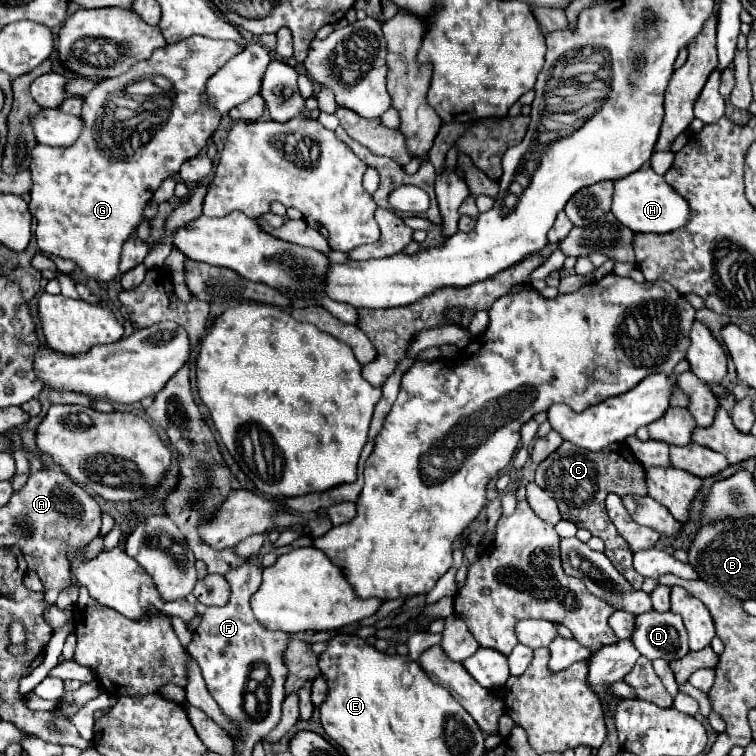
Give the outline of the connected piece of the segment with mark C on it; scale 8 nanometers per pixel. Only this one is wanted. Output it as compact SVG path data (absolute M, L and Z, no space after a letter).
M563 442L549 458L545 458L535 470L535 484L551 494L557 502L561 516L573 522L579 528L587 528L593 536L599 536L605 542L605 556L619 568L619 572L639 590L643 584L643 576L635 572L631 560L633 552L629 550L627 542L619 536L617 528L611 524L607 510L605 510L605 496L609 492L617 492L619 496L625 494L647 494L645 488L645 470L635 460L633 452L627 444L611 444L599 452L591 452L585 448L577 448L571 442Z

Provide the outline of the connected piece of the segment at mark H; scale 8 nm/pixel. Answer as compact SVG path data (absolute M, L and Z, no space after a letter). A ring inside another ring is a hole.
M649 164L639 168L639 172L633 172L631 176L625 176L623 180L615 182L615 192L613 192L613 208L611 212L615 218L631 228L633 232L653 232L653 234L667 234L673 230L683 228L687 224L691 208L675 188L671 188L663 176L655 174Z

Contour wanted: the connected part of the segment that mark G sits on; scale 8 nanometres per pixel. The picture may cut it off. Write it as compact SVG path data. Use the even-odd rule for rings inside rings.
M191 36L159 48L149 60L135 64L131 72L103 80L85 98L81 112L85 130L73 146L53 148L37 144L29 166L33 176L29 210L37 218L35 236L39 248L47 254L73 260L85 278L97 282L115 280L119 276L123 242L139 226L143 208L151 202L161 180L173 176L185 160L197 156L217 130L221 116L201 104L207 78L243 48L245 44L235 44L233 40L211 40L205 36ZM145 76L165 76L173 84L167 98L155 98L155 114L145 114L139 108L133 118L113 122L115 106L109 98L123 94L131 82ZM103 132L109 132L113 140L111 148L101 144Z

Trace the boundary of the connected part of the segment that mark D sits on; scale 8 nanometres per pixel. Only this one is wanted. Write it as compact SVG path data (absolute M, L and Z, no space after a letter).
M645 612L635 618L635 630L631 634L635 648L649 660L663 658L667 662L679 660L689 652L687 630L679 614L673 612Z

